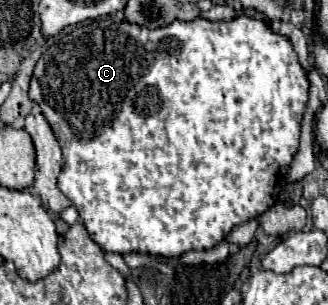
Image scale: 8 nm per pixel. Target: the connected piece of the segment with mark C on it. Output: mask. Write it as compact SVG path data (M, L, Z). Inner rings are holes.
M234 17L232 21L174 21L160 29L140 27L128 21L116 23L110 19L82 25L64 35L58 43L38 59L30 79L30 99L42 109L42 115L50 123L60 147L62 147L62 173L58 177L60 191L74 203L80 213L80 221L88 229L88 235L106 253L148 253L160 257L180 257L190 249L210 249L226 239L232 227L260 217L276 201L286 185L286 171L292 157L298 151L300 121L308 103L308 79L298 63L298 57L290 41L276 35L264 21L250 17Z

